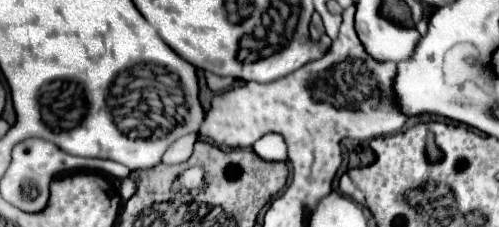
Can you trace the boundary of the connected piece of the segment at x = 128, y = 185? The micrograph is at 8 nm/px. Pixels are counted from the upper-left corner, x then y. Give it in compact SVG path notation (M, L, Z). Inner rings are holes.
M130 172L126 178L120 180L120 196L122 196L124 200L130 200L130 198L134 196L134 192L136 192L136 178L134 178L132 172Z

